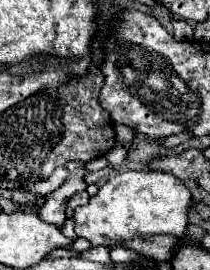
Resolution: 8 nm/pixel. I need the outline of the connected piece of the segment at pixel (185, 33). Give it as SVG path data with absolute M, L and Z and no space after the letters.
M178 20L178 22L174 22L174 38L176 40L192 40L194 38L194 28L188 22Z

